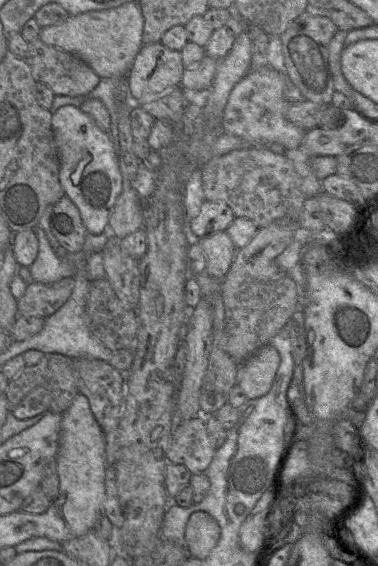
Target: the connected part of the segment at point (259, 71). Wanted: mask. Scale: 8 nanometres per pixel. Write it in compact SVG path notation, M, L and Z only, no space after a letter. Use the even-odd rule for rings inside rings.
M261 33L252 43L252 60L251 60L251 66L250 70L248 73L236 84L236 86L233 88L231 91L227 104L225 106L223 116L221 119L221 132L226 133L226 134L231 134L237 137L240 137L247 141L249 144L252 144L252 146L267 146L269 147L274 153L276 154L284 154L286 150L291 150L294 148L297 148L301 145L305 134L309 130L304 130L300 128L299 126L291 123L286 119L286 107L287 107L287 99L285 98L285 82L283 79L282 74L280 74L277 70L275 70L269 63L268 58L267 58L267 48L269 44L269 38L266 33Z

